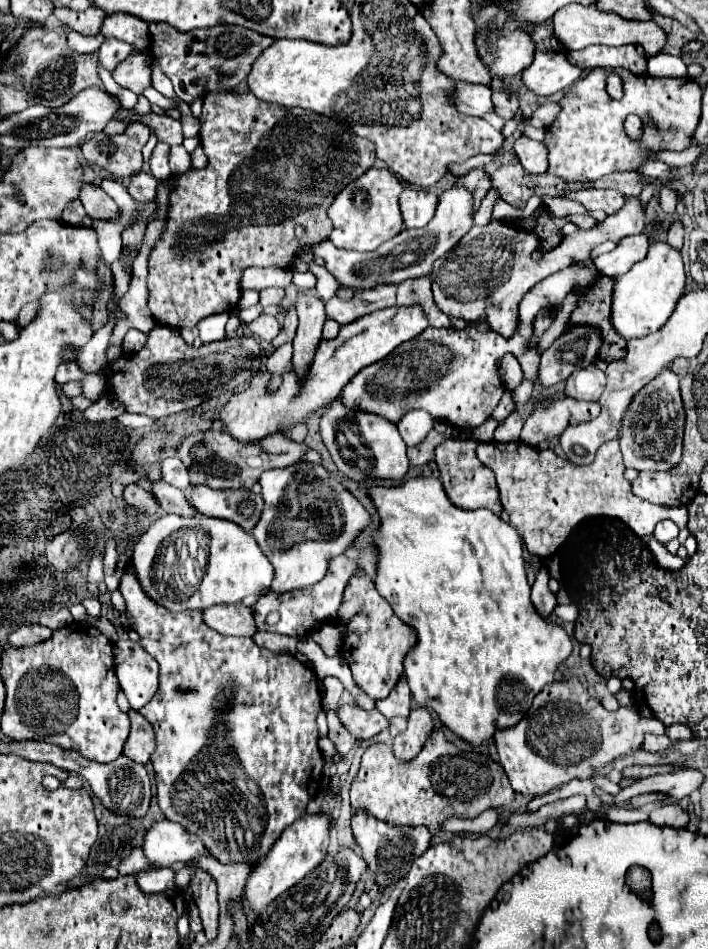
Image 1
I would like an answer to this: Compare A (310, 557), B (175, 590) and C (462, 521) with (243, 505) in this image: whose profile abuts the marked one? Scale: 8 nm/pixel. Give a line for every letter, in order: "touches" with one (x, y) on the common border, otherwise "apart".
A: touches (261, 512)
B: touches (225, 519)
C: apart

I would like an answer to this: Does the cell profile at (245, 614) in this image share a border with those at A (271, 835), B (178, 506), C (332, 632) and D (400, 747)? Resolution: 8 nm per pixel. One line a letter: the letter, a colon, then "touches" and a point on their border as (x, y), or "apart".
A: touches (219, 632)
B: apart
C: apart
D: apart

